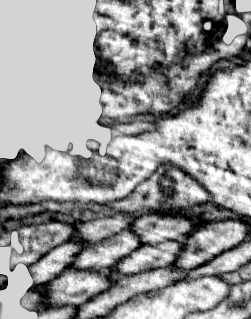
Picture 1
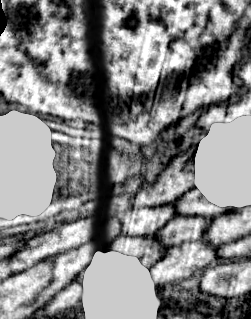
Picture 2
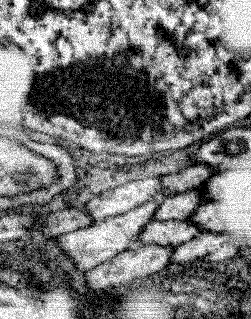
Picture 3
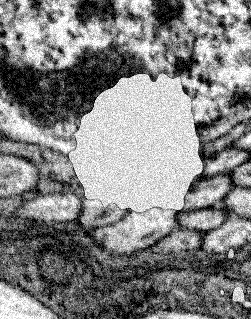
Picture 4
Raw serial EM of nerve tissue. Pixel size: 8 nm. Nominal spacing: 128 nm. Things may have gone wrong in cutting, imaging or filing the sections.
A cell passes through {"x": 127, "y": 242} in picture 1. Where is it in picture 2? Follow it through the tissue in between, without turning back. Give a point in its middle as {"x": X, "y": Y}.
{"x": 148, "y": 222}

